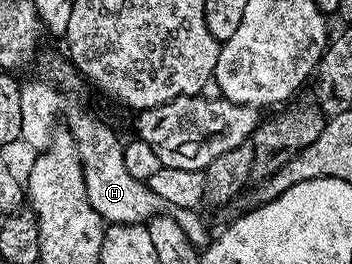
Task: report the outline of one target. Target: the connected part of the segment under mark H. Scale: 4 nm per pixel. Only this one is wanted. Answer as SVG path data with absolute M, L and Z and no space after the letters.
M46 48L40 49L32 63L30 78L20 83L22 143L26 143L33 152L47 149L57 129L57 123L54 122L57 112L66 106L65 126L78 146L86 195L94 211L109 224L142 225L150 222L152 218L164 213L161 196L150 190L146 182L137 180L126 171L124 141L99 115L85 106L88 90L86 79L66 55L59 54Z

